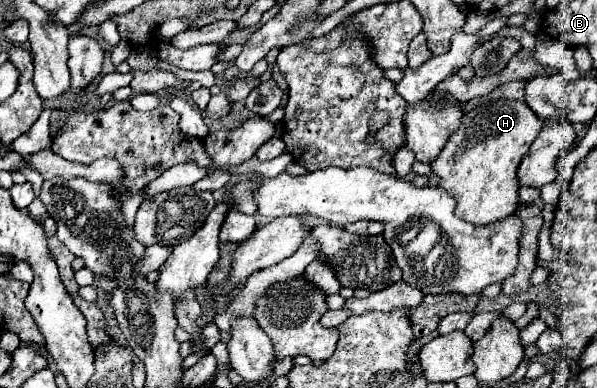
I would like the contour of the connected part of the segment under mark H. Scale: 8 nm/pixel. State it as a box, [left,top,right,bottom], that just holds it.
[432,100,544,226]

